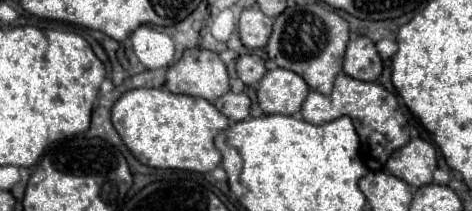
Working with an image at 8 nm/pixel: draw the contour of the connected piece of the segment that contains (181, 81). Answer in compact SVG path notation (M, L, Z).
M188 49L188 51L184 51L184 55L180 57L178 63L168 67L166 89L172 91L172 93L182 93L182 95L190 95L190 97L202 97L202 99L214 103L220 95L224 95L228 91L226 65L212 51L206 51L206 49Z

